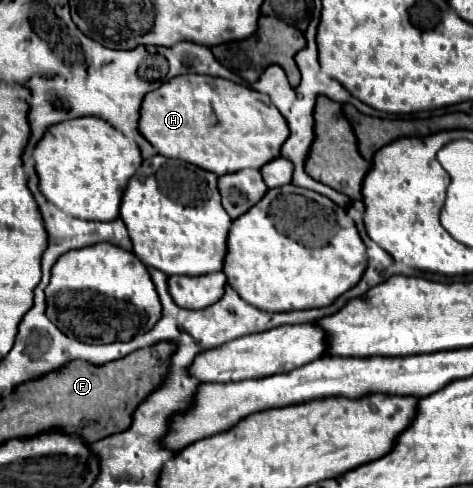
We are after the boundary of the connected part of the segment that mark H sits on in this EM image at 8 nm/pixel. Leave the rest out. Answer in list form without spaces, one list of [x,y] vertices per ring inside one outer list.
[[[178,75],[162,83],[156,91],[146,93],[140,107],[138,131],[158,155],[188,161],[190,165],[202,167],[216,175],[236,173],[240,169],[260,169],[260,165],[280,157],[280,147],[290,133],[284,117],[272,107],[268,95],[210,75]]]

